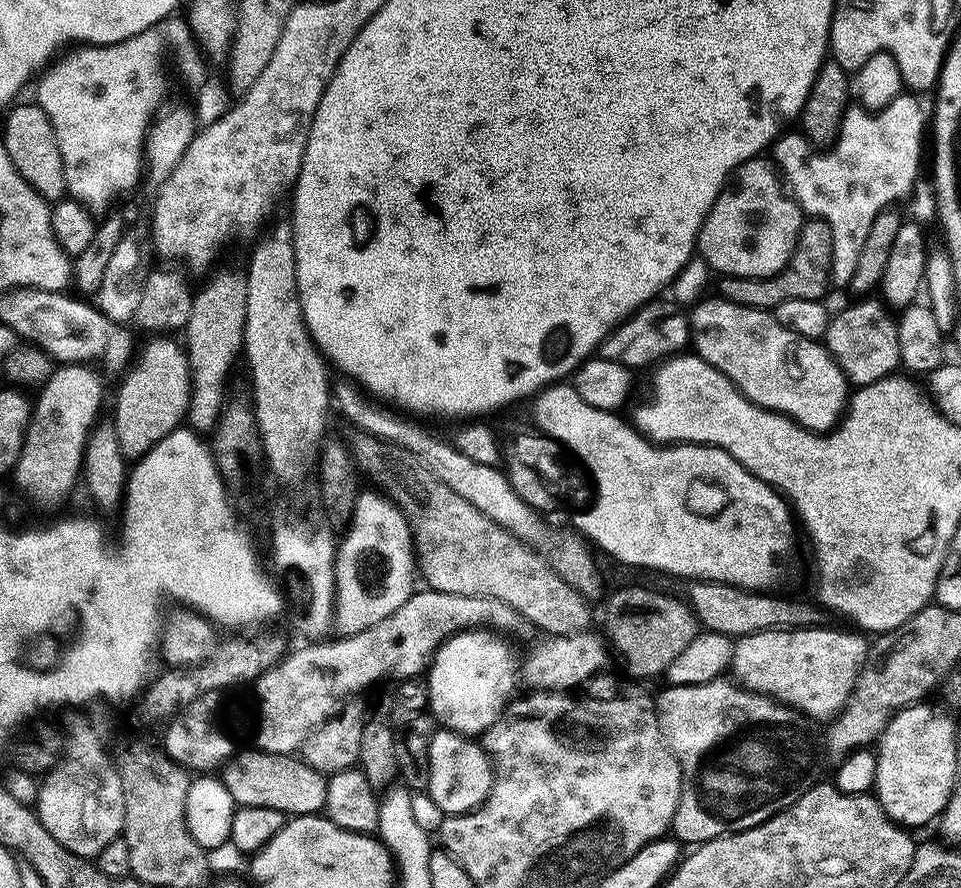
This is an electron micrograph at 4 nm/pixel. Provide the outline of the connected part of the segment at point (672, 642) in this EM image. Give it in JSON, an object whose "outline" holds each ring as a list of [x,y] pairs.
{"outline":[[[624,588],[609,598],[608,605],[604,608],[604,620],[608,623],[606,636],[611,647],[615,651],[617,648],[624,655],[624,660],[634,675],[663,677],[702,633],[700,621],[696,619],[691,604],[680,600],[675,600],[664,592],[655,592],[652,588]]]}

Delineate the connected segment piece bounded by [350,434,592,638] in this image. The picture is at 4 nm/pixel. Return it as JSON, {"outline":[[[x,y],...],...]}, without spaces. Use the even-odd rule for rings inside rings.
{"outline":[[[363,434],[356,436],[354,442],[350,444],[350,451],[357,471],[363,477],[369,476],[372,481],[382,484],[381,487],[400,486],[394,496],[405,513],[410,514],[418,568],[422,576],[424,572],[425,578],[428,579],[427,587],[431,591],[458,594],[459,596],[481,596],[482,598],[494,598],[498,602],[506,602],[506,606],[510,606],[510,610],[514,610],[524,619],[525,625],[533,624],[538,631],[545,632],[543,635],[548,638],[579,636],[591,629],[589,627],[592,624],[592,608],[588,605],[591,603],[586,599],[584,593],[579,592],[577,588],[570,587],[560,577],[555,567],[549,561],[547,564],[536,553],[535,547],[529,546],[502,526],[498,526],[498,522],[486,518],[486,514],[482,514],[482,510],[470,506],[470,502],[466,502],[466,498],[454,494],[454,490],[450,490],[450,486],[434,479],[428,468],[414,457],[414,454],[373,436]]]}

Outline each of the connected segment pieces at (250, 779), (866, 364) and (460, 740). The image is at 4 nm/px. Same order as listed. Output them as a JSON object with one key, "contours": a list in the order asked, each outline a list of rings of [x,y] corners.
{"contours":[[[[251,750],[228,760],[222,772],[226,790],[240,808],[265,808],[278,810],[285,818],[314,816],[324,812],[328,776],[314,769],[303,759],[275,756],[269,752]]],[[[864,298],[852,302],[845,312],[837,311],[830,322],[830,330],[826,330],[822,341],[825,348],[838,362],[842,374],[849,385],[857,389],[869,388],[885,380],[887,376],[895,376],[901,371],[902,346],[899,345],[899,323],[883,299]]],[[[449,730],[432,741],[432,765],[430,766],[430,786],[427,795],[432,796],[436,808],[444,816],[464,816],[474,812],[492,790],[494,761],[475,739]]]]}

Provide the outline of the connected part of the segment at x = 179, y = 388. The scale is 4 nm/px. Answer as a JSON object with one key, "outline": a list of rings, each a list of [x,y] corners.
{"outline":[[[152,338],[135,359],[133,366],[125,373],[125,378],[116,400],[116,414],[112,425],[118,434],[125,461],[137,463],[150,450],[154,449],[172,432],[179,431],[187,421],[189,406],[192,404],[192,372],[189,366],[188,353],[183,347],[175,344],[172,338]]]}

